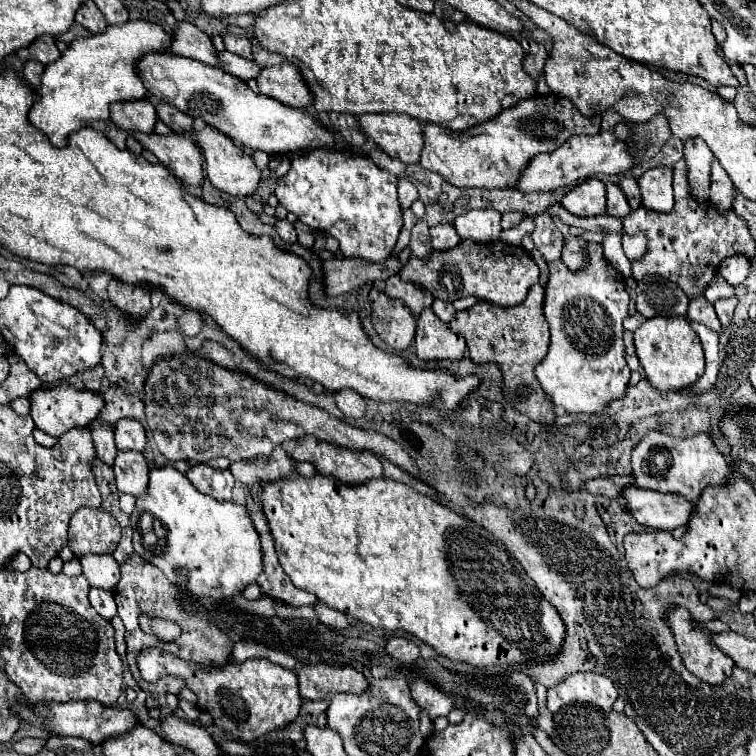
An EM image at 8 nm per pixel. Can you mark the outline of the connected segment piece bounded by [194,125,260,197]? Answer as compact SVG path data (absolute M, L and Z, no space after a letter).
M204 127L200 131L194 133L194 141L200 145L202 153L204 153L204 159L206 159L206 173L208 173L208 179L210 183L224 191L224 193L230 193L234 197L248 197L248 195L254 195L256 187L258 187L258 181L260 181L260 171L258 167L254 165L252 157L244 151L244 147L236 145L234 141L230 141L230 137L218 133L216 129L212 127Z

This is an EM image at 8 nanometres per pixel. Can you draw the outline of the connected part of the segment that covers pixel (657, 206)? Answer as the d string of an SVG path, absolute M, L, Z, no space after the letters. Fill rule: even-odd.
M672 167L648 169L636 181L640 185L642 205L646 209L652 209L658 213L670 213L672 211L672 207L674 207Z

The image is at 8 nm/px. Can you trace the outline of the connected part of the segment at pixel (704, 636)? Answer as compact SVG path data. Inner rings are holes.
M682 607L672 609L668 621L686 669L708 685L722 685L730 677L734 661L710 643L710 631L698 629Z

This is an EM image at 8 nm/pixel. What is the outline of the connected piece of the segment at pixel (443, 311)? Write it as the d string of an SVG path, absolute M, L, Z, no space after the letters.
M434 299L432 309L434 309L434 313L438 313L438 317L440 317L444 323L450 323L452 317L456 315L456 309L454 309L450 303L446 303L446 301L438 301L438 299Z

